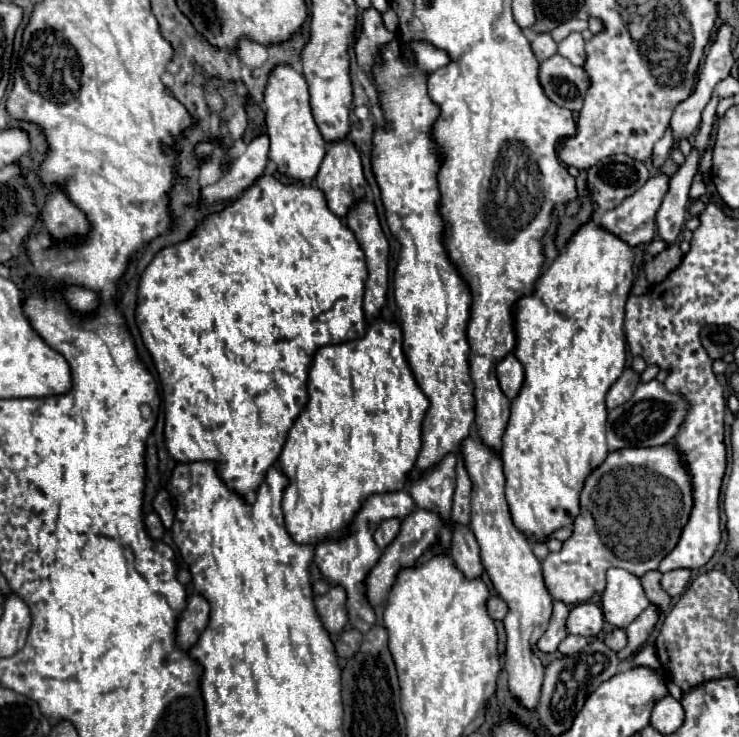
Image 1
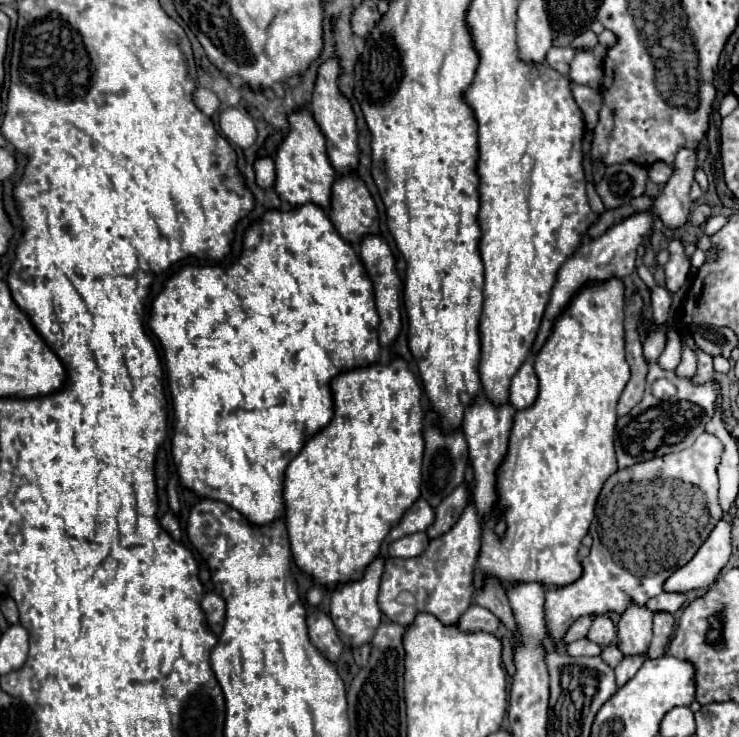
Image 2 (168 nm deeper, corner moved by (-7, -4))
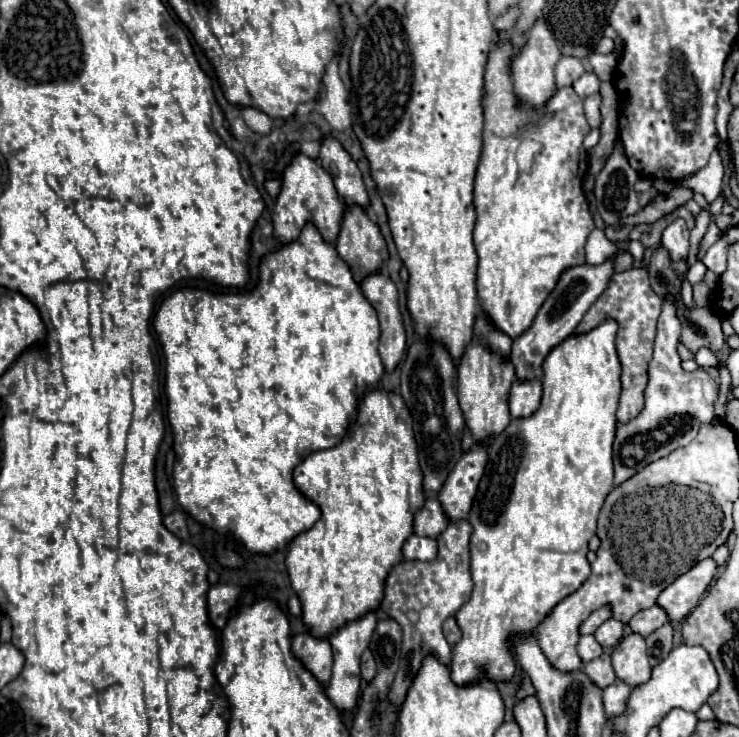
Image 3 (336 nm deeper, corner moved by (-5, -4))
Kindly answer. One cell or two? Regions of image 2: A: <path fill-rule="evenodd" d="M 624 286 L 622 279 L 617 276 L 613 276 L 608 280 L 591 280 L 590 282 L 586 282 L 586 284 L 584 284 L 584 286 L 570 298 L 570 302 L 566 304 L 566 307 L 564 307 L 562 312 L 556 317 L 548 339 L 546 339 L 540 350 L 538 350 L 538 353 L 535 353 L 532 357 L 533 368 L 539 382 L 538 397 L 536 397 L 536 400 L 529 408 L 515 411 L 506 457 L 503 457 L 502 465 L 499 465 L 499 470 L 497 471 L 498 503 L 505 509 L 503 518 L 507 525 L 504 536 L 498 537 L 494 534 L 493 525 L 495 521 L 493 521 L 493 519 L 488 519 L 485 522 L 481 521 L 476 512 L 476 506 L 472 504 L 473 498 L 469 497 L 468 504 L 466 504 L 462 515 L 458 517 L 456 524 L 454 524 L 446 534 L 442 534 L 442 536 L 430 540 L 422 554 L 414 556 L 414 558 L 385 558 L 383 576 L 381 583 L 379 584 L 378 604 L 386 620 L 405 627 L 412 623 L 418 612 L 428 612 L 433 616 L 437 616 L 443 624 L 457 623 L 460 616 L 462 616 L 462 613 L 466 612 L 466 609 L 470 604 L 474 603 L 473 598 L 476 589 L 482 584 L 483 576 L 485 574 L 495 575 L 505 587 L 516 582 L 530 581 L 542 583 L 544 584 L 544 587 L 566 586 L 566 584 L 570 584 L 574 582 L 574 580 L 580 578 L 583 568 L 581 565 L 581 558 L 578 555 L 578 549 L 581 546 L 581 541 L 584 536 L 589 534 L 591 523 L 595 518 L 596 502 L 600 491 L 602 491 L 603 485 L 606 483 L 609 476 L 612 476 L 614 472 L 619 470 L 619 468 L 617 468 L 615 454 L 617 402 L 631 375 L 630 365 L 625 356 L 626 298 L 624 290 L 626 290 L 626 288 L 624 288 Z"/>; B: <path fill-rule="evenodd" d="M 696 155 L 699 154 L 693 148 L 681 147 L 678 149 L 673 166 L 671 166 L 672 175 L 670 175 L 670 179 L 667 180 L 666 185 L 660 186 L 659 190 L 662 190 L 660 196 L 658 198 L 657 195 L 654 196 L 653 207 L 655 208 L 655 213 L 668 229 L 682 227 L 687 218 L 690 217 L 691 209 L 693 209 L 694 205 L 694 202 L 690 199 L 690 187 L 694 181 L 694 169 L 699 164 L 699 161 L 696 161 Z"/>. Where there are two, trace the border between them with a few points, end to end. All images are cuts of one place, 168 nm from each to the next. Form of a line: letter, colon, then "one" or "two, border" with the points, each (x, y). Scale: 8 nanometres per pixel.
A: two, border (483, 522), (481, 525), (479, 556), (473, 569), (473, 584), (476, 587)
B: one

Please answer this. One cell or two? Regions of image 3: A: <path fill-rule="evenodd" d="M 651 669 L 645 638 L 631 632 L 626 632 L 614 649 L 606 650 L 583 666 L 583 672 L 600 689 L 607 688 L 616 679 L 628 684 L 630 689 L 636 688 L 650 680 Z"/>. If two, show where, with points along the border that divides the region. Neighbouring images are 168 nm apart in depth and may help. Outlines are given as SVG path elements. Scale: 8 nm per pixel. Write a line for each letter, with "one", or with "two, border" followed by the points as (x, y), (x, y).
A: two, border (610, 651), (611, 668), (617, 678)

